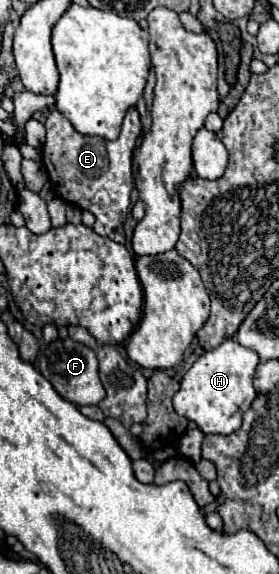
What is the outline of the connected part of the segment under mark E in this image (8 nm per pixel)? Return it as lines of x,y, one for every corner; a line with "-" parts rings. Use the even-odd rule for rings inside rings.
129,108
123,130
117,140
105,140
101,136
83,136
79,134
71,122
57,110
53,110
47,120
47,140
43,144
43,164
49,174
49,180
55,184
57,194
81,210
89,210
95,216
93,230
99,236
111,234
115,228
119,228
127,216
129,210
129,198
133,188
133,148
137,144
137,138
141,136
141,120
137,108
-
99,190
105,190
109,194
111,202
95,202
95,196

